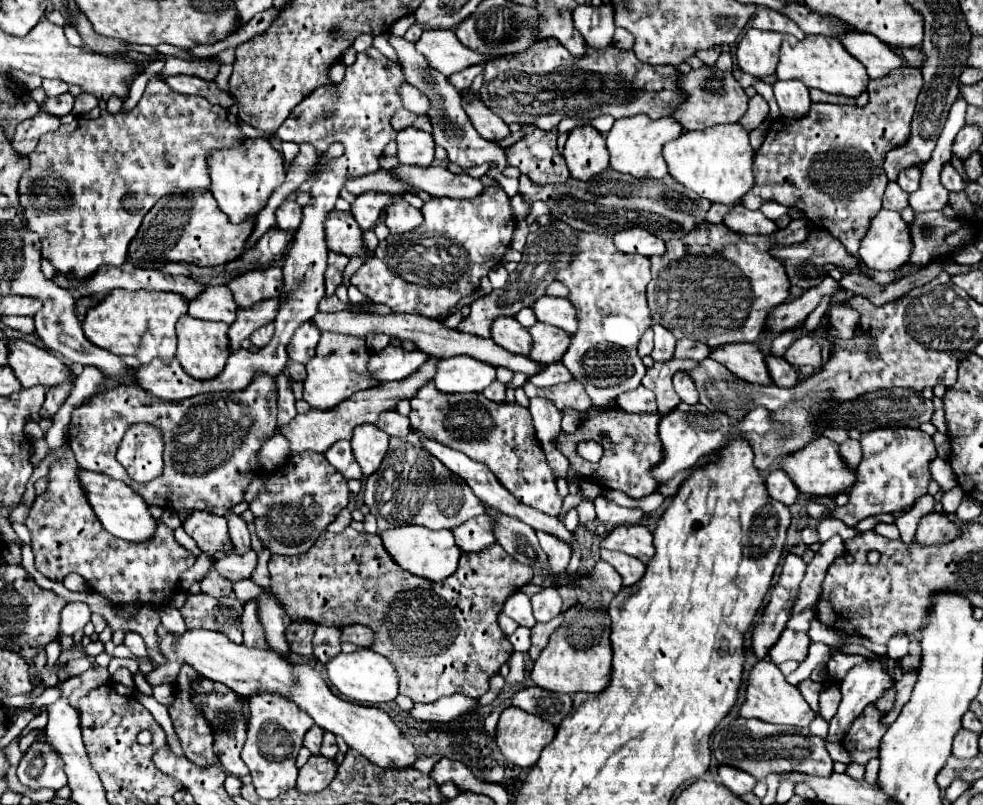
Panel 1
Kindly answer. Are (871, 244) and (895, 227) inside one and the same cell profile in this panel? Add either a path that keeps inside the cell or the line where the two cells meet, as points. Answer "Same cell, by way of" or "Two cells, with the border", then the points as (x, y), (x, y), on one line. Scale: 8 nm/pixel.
Same cell, by way of (885, 240)

